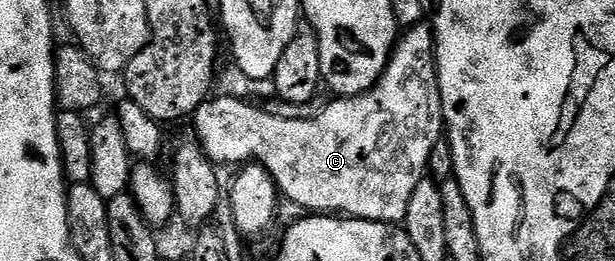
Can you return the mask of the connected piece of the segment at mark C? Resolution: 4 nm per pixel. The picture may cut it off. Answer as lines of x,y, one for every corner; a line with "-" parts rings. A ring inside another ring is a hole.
429,24
411,25
401,34
400,40
395,44
394,51
390,55
390,61
386,64
386,70
382,78
371,87
370,92
361,93
355,97
338,97
334,102
330,101
322,106
316,116
308,121
304,119
282,119
277,115
268,115
265,108
256,106
249,100
242,100
233,96
211,96
194,112
192,124
198,134
197,140
206,151
207,157
215,163
223,161
226,165
237,166
253,159
257,164
264,165
274,179
275,186
283,198
295,201
303,205
306,211
333,211
338,215
345,215
350,219
359,221
388,221
391,223
405,222
408,211
408,199
412,199
412,191
416,191
416,183
424,180
428,173
430,152
437,141
443,140
444,122
442,119
442,100
440,99
440,83
438,82
438,54
434,30

